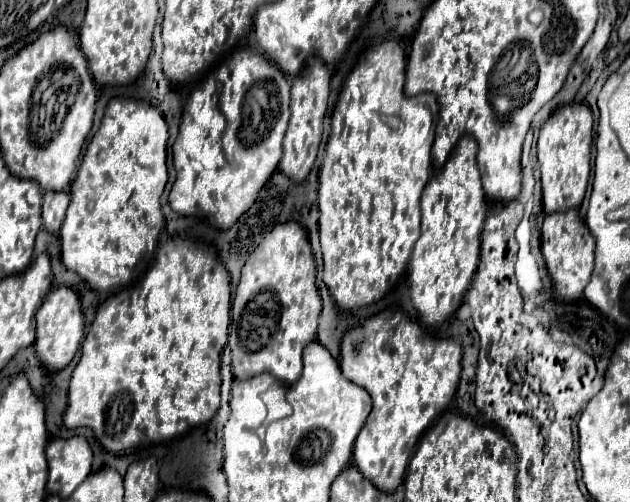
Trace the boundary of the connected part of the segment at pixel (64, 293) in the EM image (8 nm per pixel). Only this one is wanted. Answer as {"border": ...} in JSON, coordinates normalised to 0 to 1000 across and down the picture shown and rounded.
{"border":[[[105,568],[83,572],[70,592],[60,624],[57,624],[57,707],[76,739],[92,739],[105,731],[117,707],[124,703],[133,675],[133,627],[127,612],[127,592]]]}

